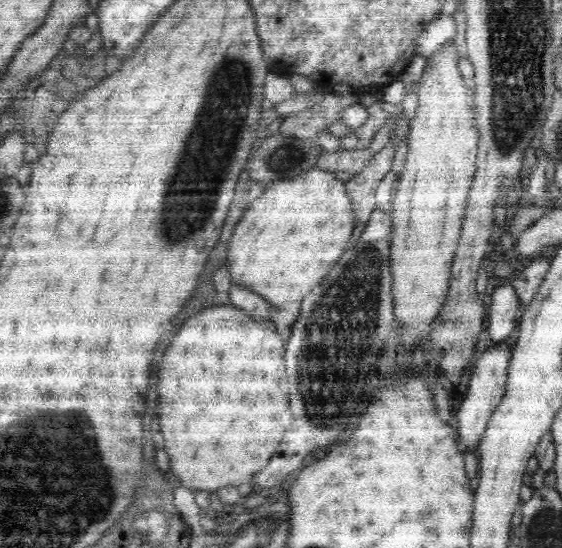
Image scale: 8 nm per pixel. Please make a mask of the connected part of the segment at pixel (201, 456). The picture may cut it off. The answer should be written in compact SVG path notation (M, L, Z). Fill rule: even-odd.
M221 305L221 307L215 307L213 309L207 308L201 310L199 315L194 315L181 327L181 331L175 335L175 339L171 341L169 349L165 351L163 355L163 363L161 363L161 369L159 369L159 397L163 403L157 405L159 409L159 421L161 421L161 431L163 431L163 437L165 437L165 449L169 453L169 459L171 459L171 471L177 475L177 479L183 483L182 486L186 488L193 487L194 491L215 491L217 489L229 487L238 487L241 483L247 484L247 481L259 473L267 463L269 459L275 455L279 443L281 443L281 437L283 437L283 431L281 427L277 429L277 419L279 419L279 413L285 411L289 407L289 393L287 393L287 377L285 377L285 345L283 345L283 339L279 337L275 325L271 321L255 321L250 315L247 315L242 309L237 307L231 307L227 305Z

